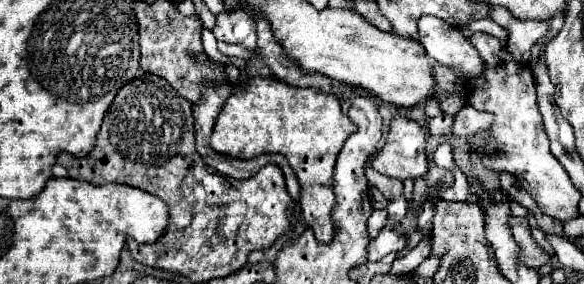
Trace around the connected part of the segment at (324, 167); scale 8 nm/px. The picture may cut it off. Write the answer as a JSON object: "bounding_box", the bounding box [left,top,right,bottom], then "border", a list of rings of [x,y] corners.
{"bounding_box":[211,75,357,243],"border":[[[253,75],[245,87],[233,93],[221,107],[213,127],[211,147],[217,153],[237,159],[251,159],[263,153],[281,153],[301,183],[301,217],[313,227],[321,243],[333,237],[331,211],[335,205],[333,169],[335,159],[345,139],[357,131],[357,125],[343,113],[341,103],[333,95],[323,95],[319,89],[291,87],[275,77]]]}

